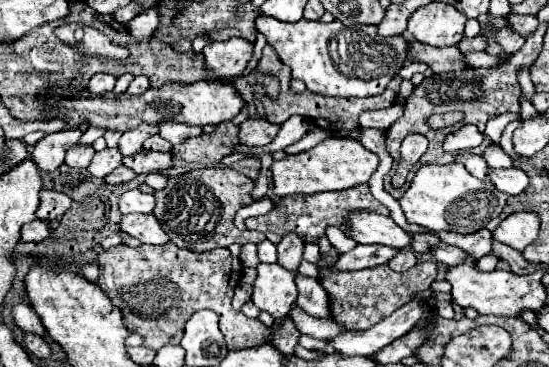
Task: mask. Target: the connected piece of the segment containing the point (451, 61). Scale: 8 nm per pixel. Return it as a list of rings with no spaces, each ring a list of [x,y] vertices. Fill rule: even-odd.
[[[409,37],[407,43],[409,43],[407,59],[425,63],[435,73],[465,69],[465,63],[461,63],[459,47],[431,47],[431,45],[425,45],[425,43],[417,43],[413,37]]]

